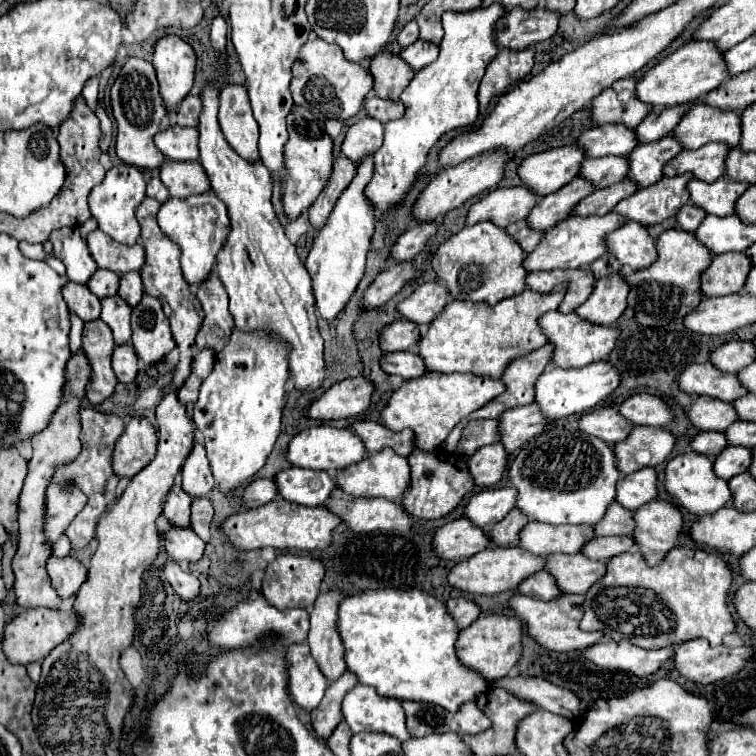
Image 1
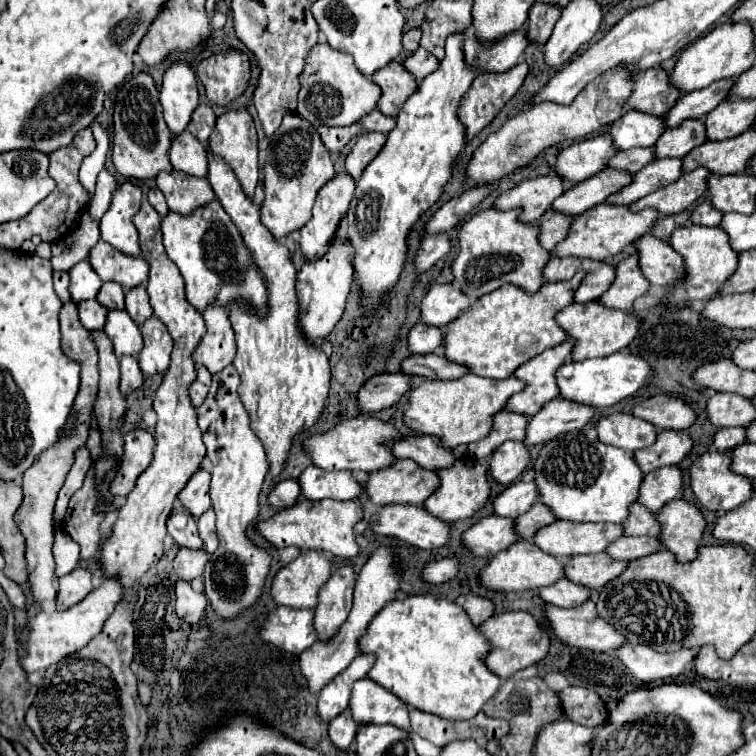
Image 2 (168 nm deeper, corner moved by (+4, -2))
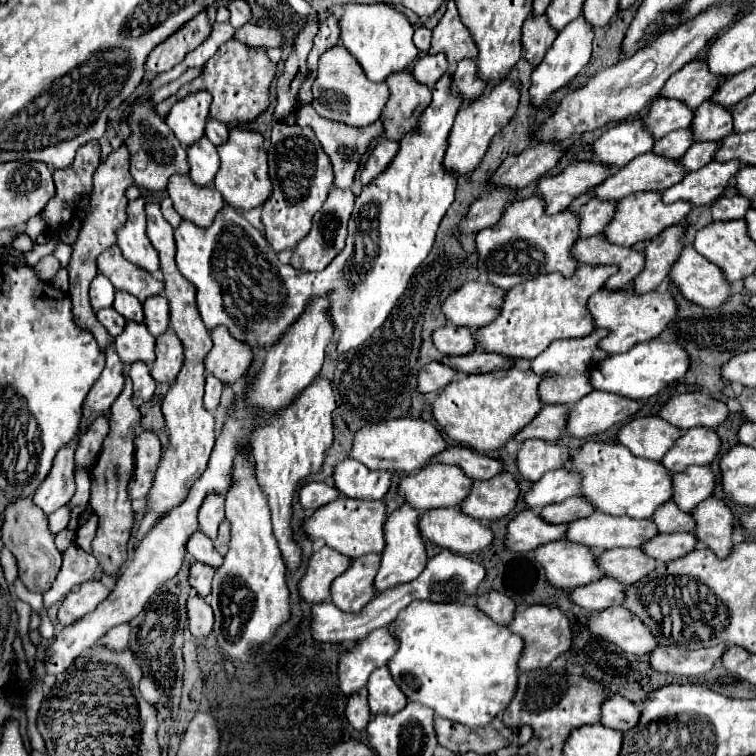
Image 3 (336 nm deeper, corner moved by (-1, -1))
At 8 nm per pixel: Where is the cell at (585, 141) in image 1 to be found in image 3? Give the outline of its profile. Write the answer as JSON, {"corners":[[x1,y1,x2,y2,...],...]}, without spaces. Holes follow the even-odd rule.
{"corners":[[659,97,649,105,649,113,643,117,643,125,655,139,659,139,671,131,689,127,691,119,693,111,687,109,681,101]]}

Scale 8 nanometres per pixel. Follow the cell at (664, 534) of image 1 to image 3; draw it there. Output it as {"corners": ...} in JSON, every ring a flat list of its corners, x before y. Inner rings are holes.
{"corners":[[705,499,705,503,697,505,697,511,691,513,697,527,693,535,697,535,699,545,711,549,719,559,725,559,731,549,731,529,733,515,729,507,719,499]]}

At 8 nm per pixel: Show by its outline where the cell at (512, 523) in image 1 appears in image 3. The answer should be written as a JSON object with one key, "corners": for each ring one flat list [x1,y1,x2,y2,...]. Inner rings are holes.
{"corners":[[569,497,561,503,553,503,553,505,543,507,543,511,539,515,543,521,547,521,551,525,567,525,571,521,591,515,593,511,595,509,583,497]]}

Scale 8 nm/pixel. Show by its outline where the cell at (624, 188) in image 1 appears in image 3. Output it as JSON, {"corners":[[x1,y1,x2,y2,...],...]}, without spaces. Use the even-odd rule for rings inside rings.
{"corners":[[711,141,693,143,693,147,689,147,689,151,685,151,685,155,681,157,681,163,687,173,697,171,713,159,715,151,717,151,717,143,711,143]]}

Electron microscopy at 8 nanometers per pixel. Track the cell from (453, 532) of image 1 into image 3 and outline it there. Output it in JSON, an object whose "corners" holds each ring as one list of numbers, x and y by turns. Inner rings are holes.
{"corners":[[525,509,507,523,503,545,509,551,523,553,523,551,533,551,539,545,545,545,549,541,557,541,563,537,565,537,565,525,549,525,541,521,539,515]]}

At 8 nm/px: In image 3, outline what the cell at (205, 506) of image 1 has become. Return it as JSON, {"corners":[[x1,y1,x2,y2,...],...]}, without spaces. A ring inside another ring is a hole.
{"corners":[[221,521,221,527,219,527,219,535,215,539,215,549,225,555,227,553,227,543,229,543,229,521]]}

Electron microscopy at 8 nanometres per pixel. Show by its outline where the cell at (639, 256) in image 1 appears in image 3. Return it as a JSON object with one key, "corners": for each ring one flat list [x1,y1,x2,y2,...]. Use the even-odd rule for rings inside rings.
{"corners":[[687,245,671,265,669,279,685,299,701,307,717,307,731,295,731,287,721,269,709,263,691,245]]}

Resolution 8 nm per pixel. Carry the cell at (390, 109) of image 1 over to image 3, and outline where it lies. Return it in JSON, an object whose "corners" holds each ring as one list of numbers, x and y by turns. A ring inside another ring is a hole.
{"corners":[[303,105,297,113,295,113,295,119,297,119,297,125,307,125,315,131,317,139,321,141,325,153,329,155,331,159,331,165,333,165,333,171,335,171,335,185,341,187,341,189,349,189,351,183,353,183,353,175,355,171,359,169,359,161,363,159,367,147,371,145,371,141,375,141,377,137,383,135,383,123,381,121,375,121,367,127,351,127,351,125,345,125,345,123,337,123,337,121,327,121,323,117,319,117,311,105]]}

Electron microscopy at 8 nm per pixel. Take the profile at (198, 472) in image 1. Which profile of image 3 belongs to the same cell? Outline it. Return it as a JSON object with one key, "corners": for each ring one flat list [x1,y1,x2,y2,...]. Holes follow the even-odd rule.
{"corners":[[207,495,205,503,201,505,201,511,197,515,199,517,199,529,211,539,217,537,219,523,225,517,223,501,225,501,225,495]]}

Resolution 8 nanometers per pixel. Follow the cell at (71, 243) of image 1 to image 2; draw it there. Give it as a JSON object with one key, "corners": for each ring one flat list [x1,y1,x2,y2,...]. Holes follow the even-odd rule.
{"corners":[[84,260,78,262,70,272,70,296,76,302,84,302,84,300,94,300,102,288,102,280,96,276,96,272,92,272,92,266]]}

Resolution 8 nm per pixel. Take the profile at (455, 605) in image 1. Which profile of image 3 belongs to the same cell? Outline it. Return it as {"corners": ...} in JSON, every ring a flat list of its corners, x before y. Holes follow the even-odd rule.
{"corners":[[497,591,479,595,477,607,499,625,507,625,513,619,513,611,515,611,515,603,505,593,497,593]]}

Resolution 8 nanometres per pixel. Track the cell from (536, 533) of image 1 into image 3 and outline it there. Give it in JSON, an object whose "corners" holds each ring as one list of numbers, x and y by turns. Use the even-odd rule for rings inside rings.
{"corners":[[597,511,589,517,583,517,583,519,577,519,577,521,569,523,567,531,565,531,567,541,573,541,573,543,585,545,589,549,597,549,597,551,605,551,605,549,616,547,639,548,641,543,645,543,647,539,651,539,655,535,657,535,657,527,651,519,637,521,637,519,629,519,629,517,611,517,611,515,597,513]]}

